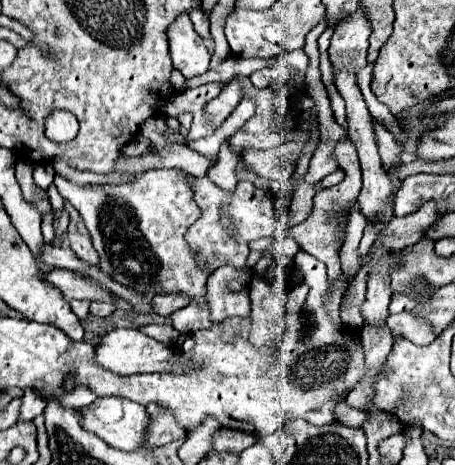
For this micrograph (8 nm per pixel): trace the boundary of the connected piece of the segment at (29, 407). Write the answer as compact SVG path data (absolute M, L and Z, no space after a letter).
M25 390L23 392L23 404L21 404L21 412L19 412L19 420L17 422L31 422L35 416L43 414L45 410L45 398L39 392L33 390Z

